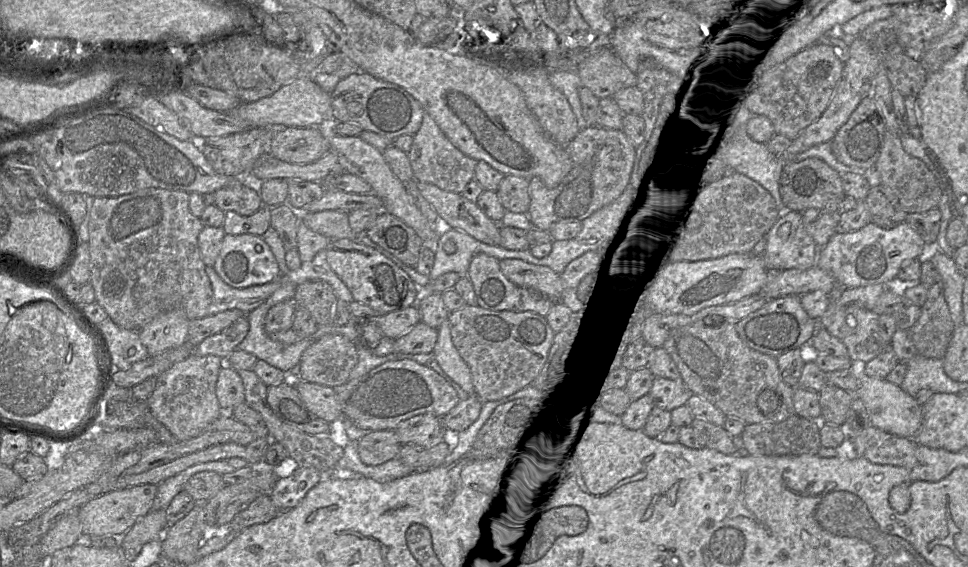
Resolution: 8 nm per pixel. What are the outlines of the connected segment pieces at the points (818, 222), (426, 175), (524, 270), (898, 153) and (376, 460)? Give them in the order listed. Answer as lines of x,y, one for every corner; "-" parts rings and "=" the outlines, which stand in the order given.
810,208
802,212
802,221
819,248
825,246
839,231
839,213
=
426,112
423,115
420,128
413,135
413,142
407,154
414,180
417,182
432,184
442,190
462,194
468,183
475,177
478,161
457,149
=
503,259
500,266
504,275
516,285
538,291
554,302
562,300
561,275
550,267
521,259
=
886,130
875,168
880,175
880,185
885,185
892,190
907,214
926,212
938,207
943,186
921,159
909,155
904,150
899,134
=
394,430
368,432
358,443
361,461
371,466
397,458
402,447

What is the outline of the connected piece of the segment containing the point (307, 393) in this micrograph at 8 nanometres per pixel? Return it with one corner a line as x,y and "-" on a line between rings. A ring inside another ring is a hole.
304,381
292,382
302,401
313,414
328,423
342,417
336,389

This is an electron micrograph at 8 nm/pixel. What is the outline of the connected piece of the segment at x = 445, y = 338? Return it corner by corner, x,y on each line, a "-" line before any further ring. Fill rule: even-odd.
448,320
438,328
438,339
433,354
443,371
465,392
474,395
471,371
452,342

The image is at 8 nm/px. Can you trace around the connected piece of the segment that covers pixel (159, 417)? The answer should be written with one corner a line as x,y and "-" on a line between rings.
193,353
157,376
157,385
147,400
147,406
151,415
178,441
199,435
224,412
216,395
216,383
226,360
215,355
197,356

